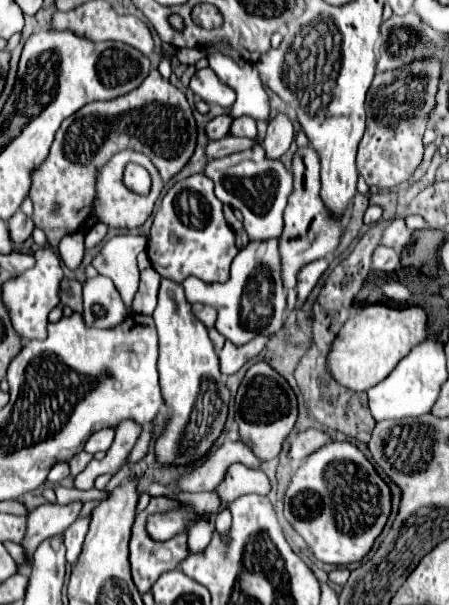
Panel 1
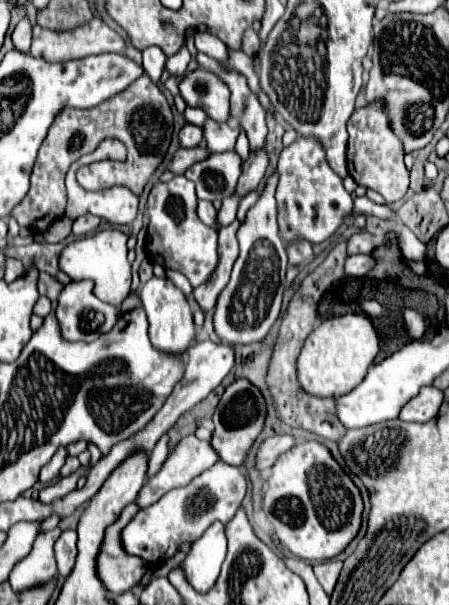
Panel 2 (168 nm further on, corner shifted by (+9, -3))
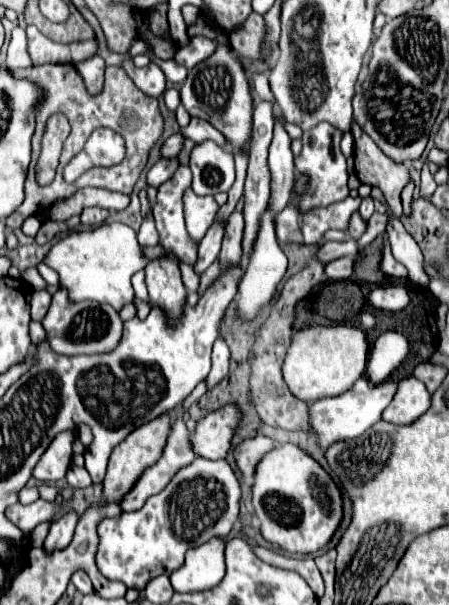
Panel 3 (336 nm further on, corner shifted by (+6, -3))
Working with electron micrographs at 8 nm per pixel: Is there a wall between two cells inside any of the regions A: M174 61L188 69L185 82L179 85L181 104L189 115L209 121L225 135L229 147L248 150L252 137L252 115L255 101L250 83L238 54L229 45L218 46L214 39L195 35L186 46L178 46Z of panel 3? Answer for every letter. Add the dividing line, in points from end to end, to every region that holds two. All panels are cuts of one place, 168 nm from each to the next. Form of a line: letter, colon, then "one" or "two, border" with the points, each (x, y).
A: two, border (218, 46), (210, 56), (188, 70)

